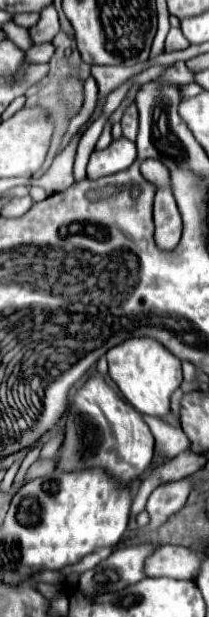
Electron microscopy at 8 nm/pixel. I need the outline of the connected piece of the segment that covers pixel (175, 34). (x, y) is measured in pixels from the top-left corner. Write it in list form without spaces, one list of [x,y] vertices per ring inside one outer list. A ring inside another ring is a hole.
[[[171,28],[169,34],[167,34],[167,40],[165,40],[165,52],[185,50],[185,48],[189,48],[189,42],[185,40],[181,28]]]

